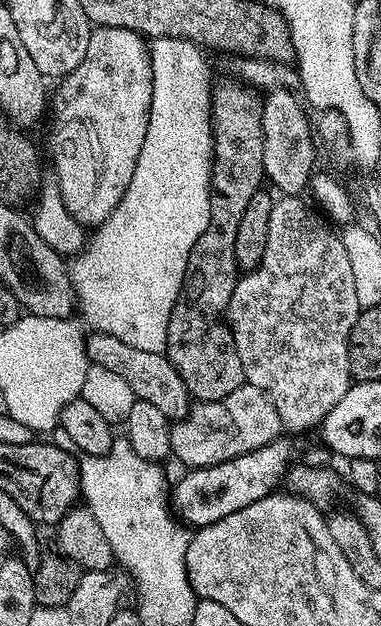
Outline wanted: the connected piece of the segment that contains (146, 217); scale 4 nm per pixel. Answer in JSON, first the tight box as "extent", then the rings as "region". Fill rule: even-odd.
{"extent":[68,37,214,353],"region":[[[163,37],[155,39],[149,44],[150,65],[152,69],[152,105],[148,117],[148,133],[144,133],[144,145],[140,148],[140,157],[136,161],[136,173],[132,173],[132,181],[128,181],[128,189],[116,205],[116,209],[103,223],[97,224],[95,235],[89,236],[85,248],[69,260],[68,270],[70,280],[74,286],[74,297],[77,310],[82,311],[86,323],[95,332],[103,335],[111,335],[124,345],[131,345],[134,349],[144,349],[146,352],[164,353],[168,341],[168,321],[172,309],[178,303],[178,297],[182,294],[182,283],[186,280],[186,266],[188,257],[192,253],[194,243],[202,236],[202,228],[210,220],[210,170],[214,164],[214,133],[210,130],[210,97],[212,94],[212,82],[210,83],[210,67],[206,64],[203,48],[189,39],[173,39]]]}

